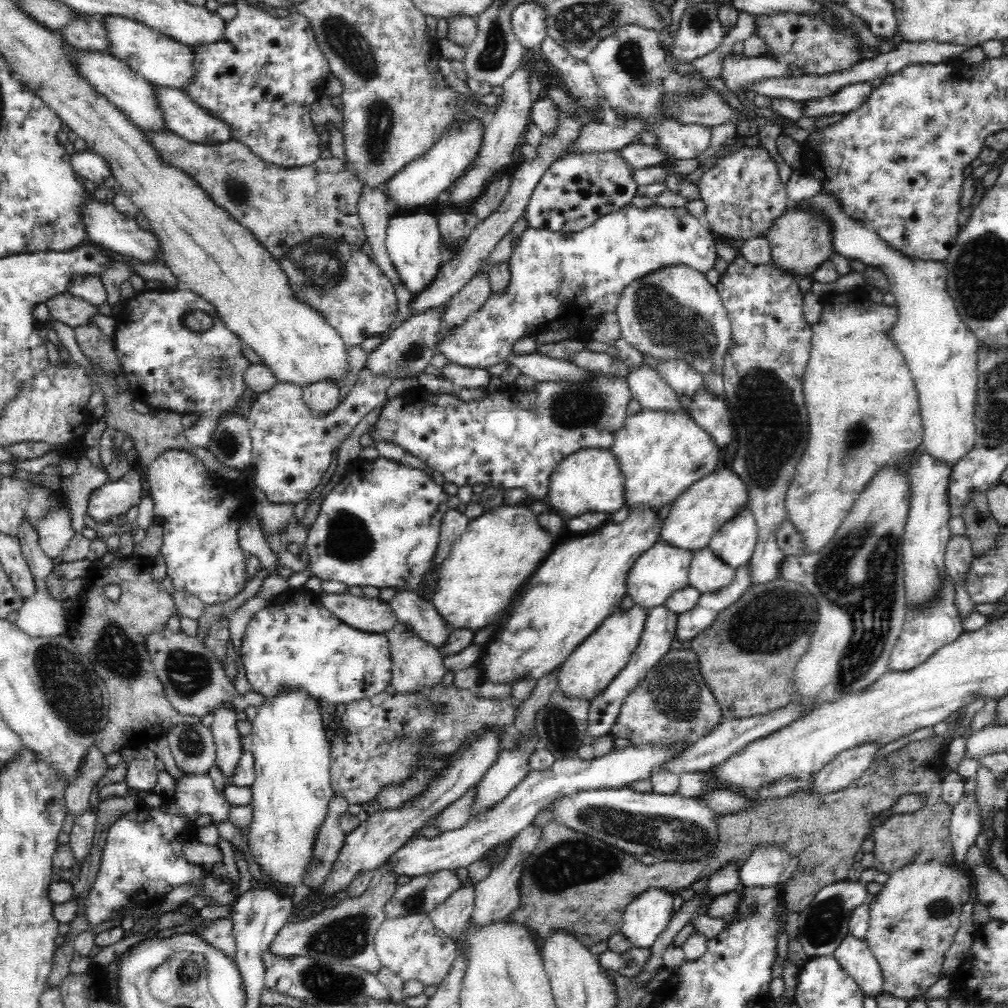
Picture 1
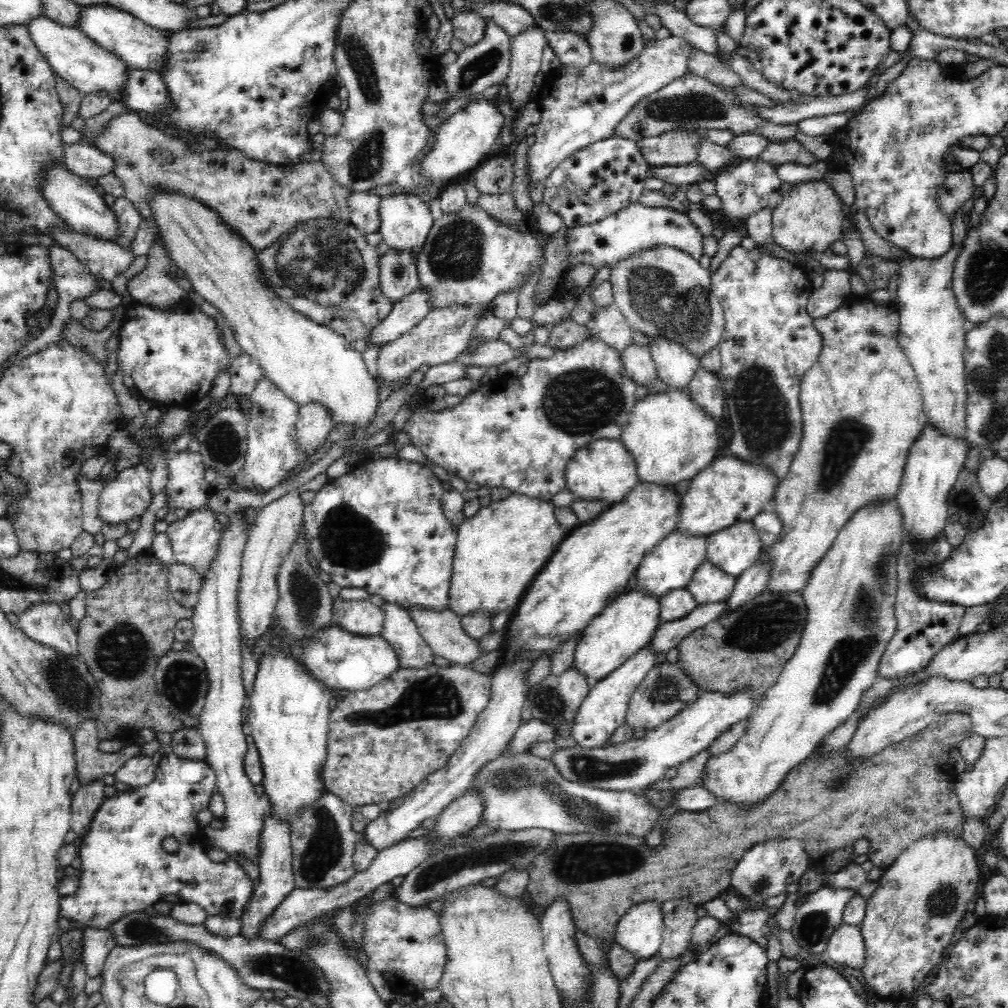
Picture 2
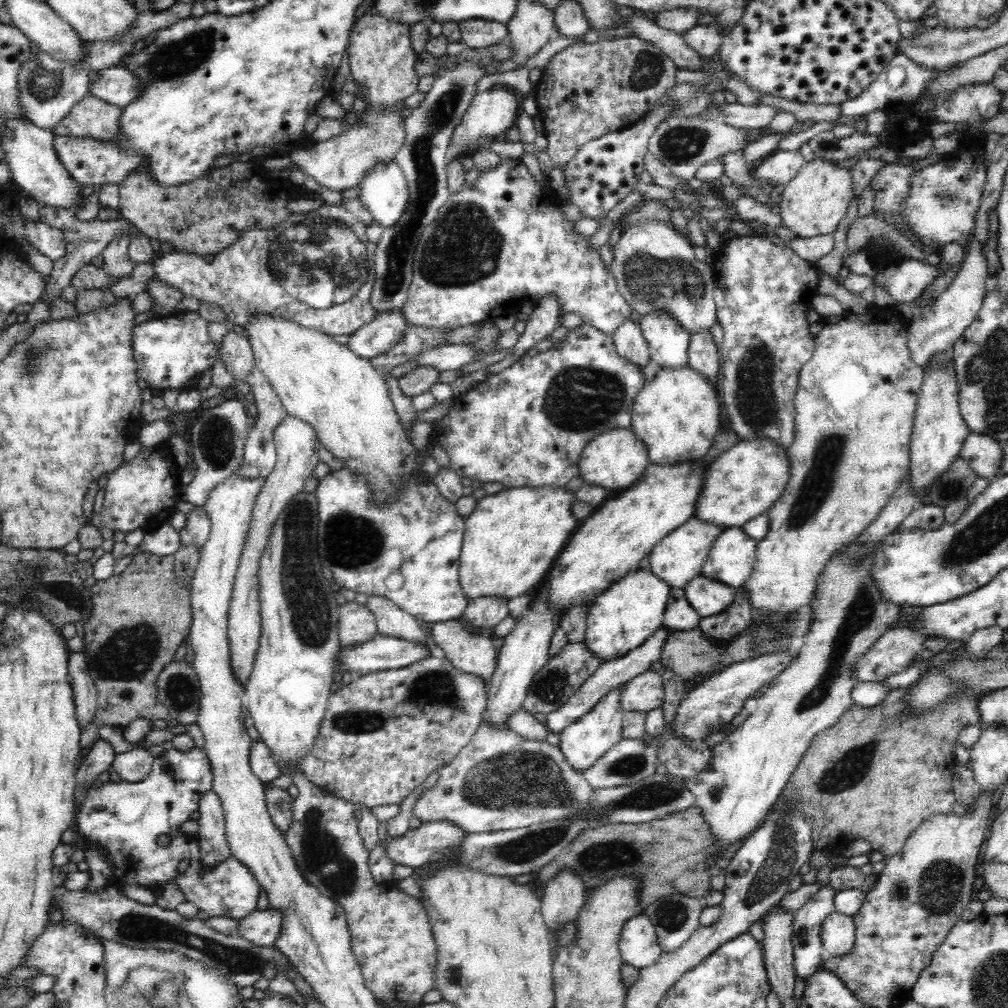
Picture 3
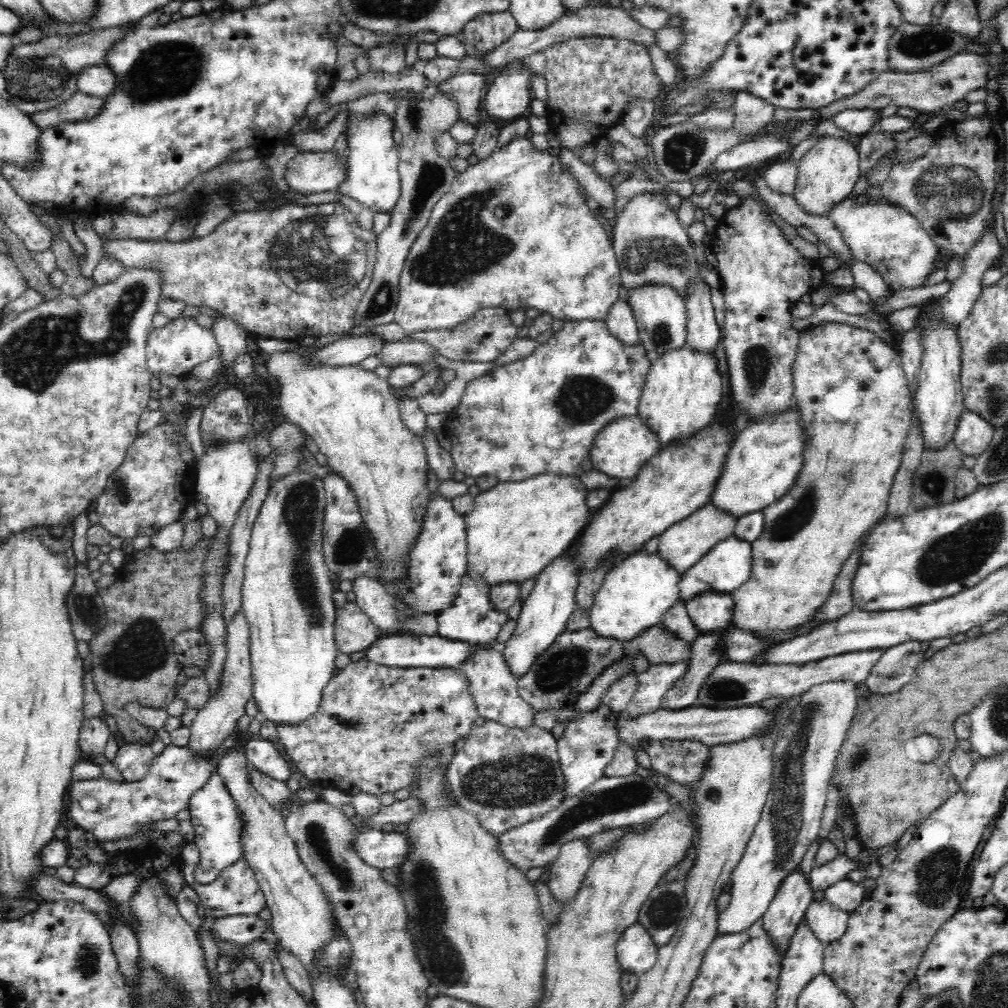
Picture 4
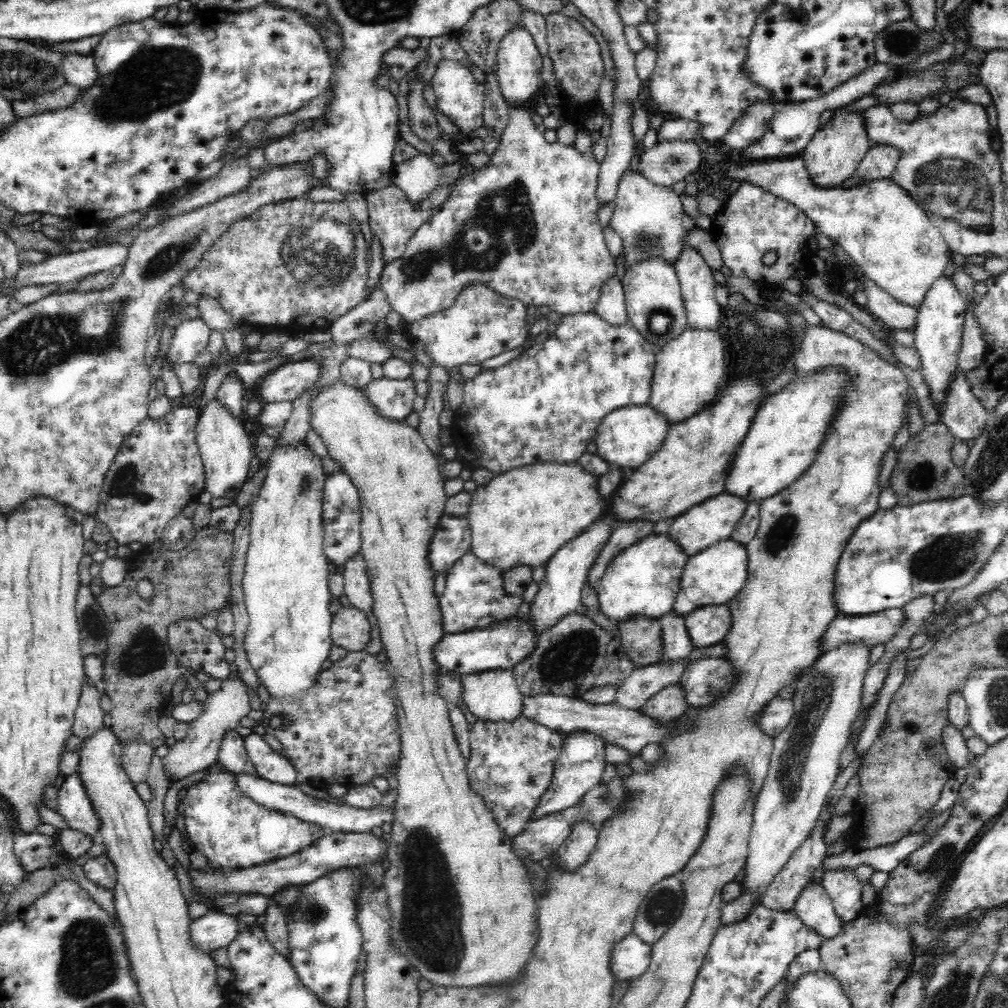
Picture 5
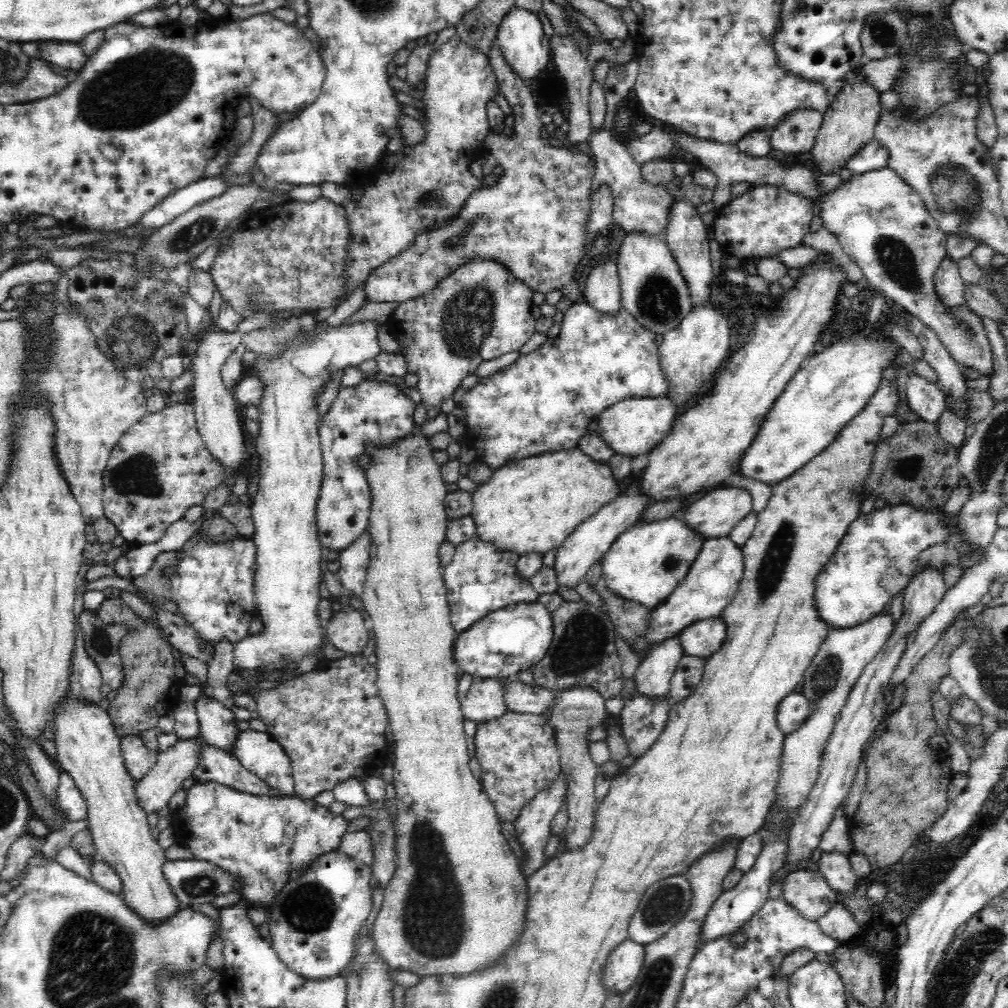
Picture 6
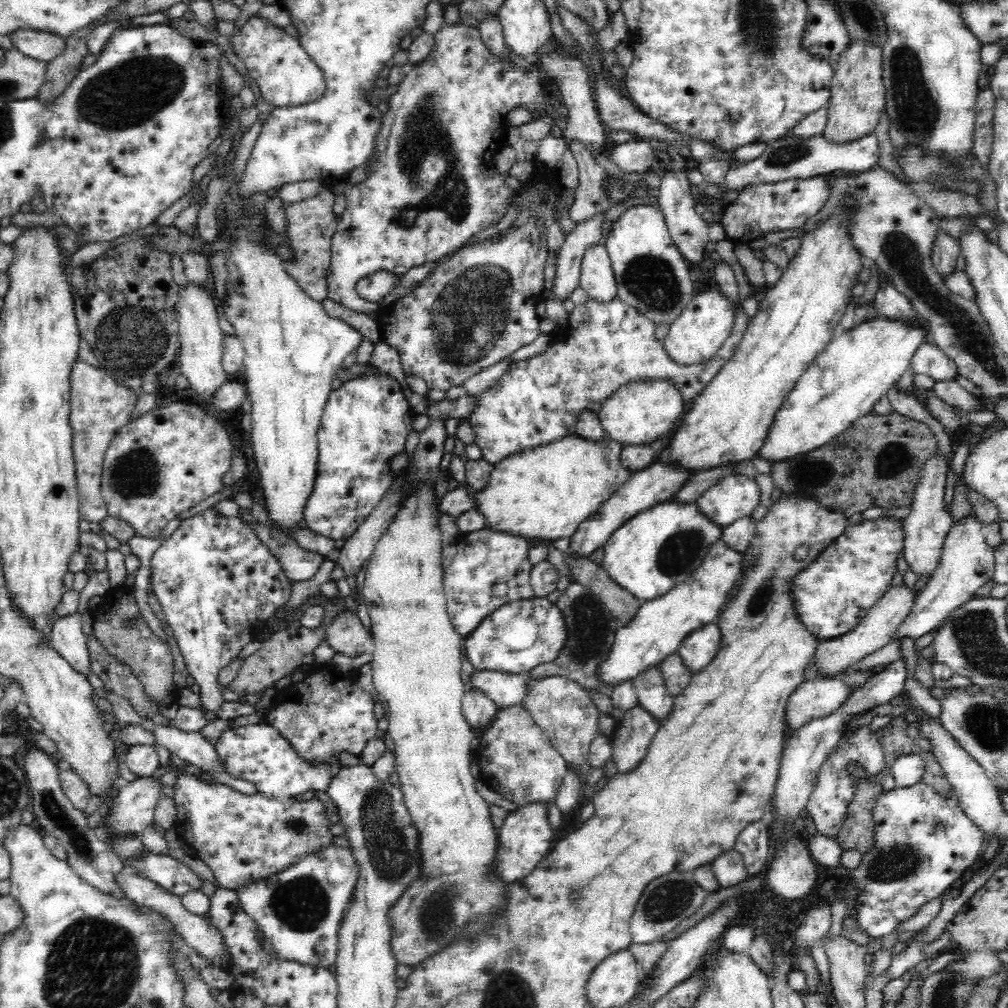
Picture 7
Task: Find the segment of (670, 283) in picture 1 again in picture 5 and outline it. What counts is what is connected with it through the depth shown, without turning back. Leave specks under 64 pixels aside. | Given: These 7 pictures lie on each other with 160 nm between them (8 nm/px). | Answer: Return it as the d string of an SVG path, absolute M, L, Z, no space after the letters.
M628 170L621 176L615 198L615 208L609 226L622 240L622 257L625 272L637 261L656 256L662 257L672 267L676 266L685 247L687 230L682 224L684 210L680 197L671 187L652 183L641 173Z

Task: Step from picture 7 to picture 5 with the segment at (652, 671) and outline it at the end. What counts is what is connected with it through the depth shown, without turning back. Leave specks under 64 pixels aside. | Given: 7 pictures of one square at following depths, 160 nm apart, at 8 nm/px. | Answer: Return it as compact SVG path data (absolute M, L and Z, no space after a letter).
M672 610L668 614L663 614L659 621L663 632L661 636L663 640L663 657L660 661L668 662L668 660L686 658L694 650L694 646L685 625L684 615L678 615Z

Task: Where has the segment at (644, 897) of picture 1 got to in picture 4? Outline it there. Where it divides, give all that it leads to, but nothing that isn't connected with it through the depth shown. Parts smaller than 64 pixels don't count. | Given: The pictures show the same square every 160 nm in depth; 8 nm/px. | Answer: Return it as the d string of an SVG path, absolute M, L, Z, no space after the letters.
M635 923L618 939L617 960L623 971L641 977L656 963L658 950L648 931L639 923Z

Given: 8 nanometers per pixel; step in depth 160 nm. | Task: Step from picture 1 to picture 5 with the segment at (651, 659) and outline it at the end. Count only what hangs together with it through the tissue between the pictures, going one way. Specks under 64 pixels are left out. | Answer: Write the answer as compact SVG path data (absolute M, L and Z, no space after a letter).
M593 732L568 733L568 736L562 741L562 748L555 760L552 782L549 784L548 790L541 796L529 822L537 822L542 816L552 815L555 812L571 810L578 802L581 802L586 793L601 782L605 766L608 764L606 745L608 743Z

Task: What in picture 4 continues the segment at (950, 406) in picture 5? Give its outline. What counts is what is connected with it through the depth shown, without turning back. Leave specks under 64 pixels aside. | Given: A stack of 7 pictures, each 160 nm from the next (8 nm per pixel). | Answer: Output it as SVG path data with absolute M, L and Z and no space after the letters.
M964 409L955 428L953 444L964 455L981 456L992 444L995 428L978 415Z

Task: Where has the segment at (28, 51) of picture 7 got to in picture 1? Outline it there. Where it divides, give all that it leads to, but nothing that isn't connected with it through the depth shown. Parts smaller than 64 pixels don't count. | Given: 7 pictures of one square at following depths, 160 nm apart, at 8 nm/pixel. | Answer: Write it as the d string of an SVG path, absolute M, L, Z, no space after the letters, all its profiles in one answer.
M160 85L155 89L157 105L170 132L187 141L205 145L224 144L232 140L229 124L197 107L185 92Z

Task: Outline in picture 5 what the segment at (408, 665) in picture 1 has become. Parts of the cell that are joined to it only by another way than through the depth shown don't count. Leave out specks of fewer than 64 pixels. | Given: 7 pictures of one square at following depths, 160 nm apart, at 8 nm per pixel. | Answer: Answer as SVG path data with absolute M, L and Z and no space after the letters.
M361 553L353 556L344 566L345 594L350 604L362 612L373 613L373 598L367 566Z

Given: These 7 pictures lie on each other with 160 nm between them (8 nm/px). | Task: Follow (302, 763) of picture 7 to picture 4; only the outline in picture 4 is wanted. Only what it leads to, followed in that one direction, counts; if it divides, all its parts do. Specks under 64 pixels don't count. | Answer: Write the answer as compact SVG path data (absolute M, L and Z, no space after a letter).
M252 736L245 751L249 764L275 781L285 781L291 775L288 762L280 755L274 742Z

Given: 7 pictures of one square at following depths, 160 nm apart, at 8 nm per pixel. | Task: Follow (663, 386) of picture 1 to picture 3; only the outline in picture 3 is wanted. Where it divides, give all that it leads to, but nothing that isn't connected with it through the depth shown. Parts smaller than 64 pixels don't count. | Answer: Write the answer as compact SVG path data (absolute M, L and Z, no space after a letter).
M628 319L613 334L613 343L619 355L643 369L650 360L649 346L643 337L641 327Z

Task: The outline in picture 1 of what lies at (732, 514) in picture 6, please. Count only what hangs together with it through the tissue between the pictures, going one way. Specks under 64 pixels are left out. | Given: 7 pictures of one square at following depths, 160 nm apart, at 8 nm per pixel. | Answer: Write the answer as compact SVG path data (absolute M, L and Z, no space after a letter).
M659 539L652 548L642 552L632 565L626 581L626 594L634 605L641 605L647 610L664 605L674 591L689 586L689 566L693 555L691 549L676 548Z

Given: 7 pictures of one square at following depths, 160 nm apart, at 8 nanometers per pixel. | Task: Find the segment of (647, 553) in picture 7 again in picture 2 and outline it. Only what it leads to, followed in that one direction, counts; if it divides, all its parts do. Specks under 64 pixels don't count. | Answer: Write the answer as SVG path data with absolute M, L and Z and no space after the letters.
M638 589L621 593L605 605L604 610L597 613L580 633L574 646L572 664L587 677L591 686L595 685L651 642L659 624L659 612L658 597Z

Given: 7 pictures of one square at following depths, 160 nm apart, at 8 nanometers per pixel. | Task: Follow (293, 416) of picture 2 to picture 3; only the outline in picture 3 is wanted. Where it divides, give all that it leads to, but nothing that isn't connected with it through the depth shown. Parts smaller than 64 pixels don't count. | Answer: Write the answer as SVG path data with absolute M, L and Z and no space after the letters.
M254 367L247 376L247 383L250 384L253 394L253 402L256 404L257 417L253 426L249 429L248 439L246 441L243 462L238 468L239 477L256 478L264 480L272 474L276 468L277 451L274 445L274 431L276 427L287 417L284 405L274 392L269 380Z

